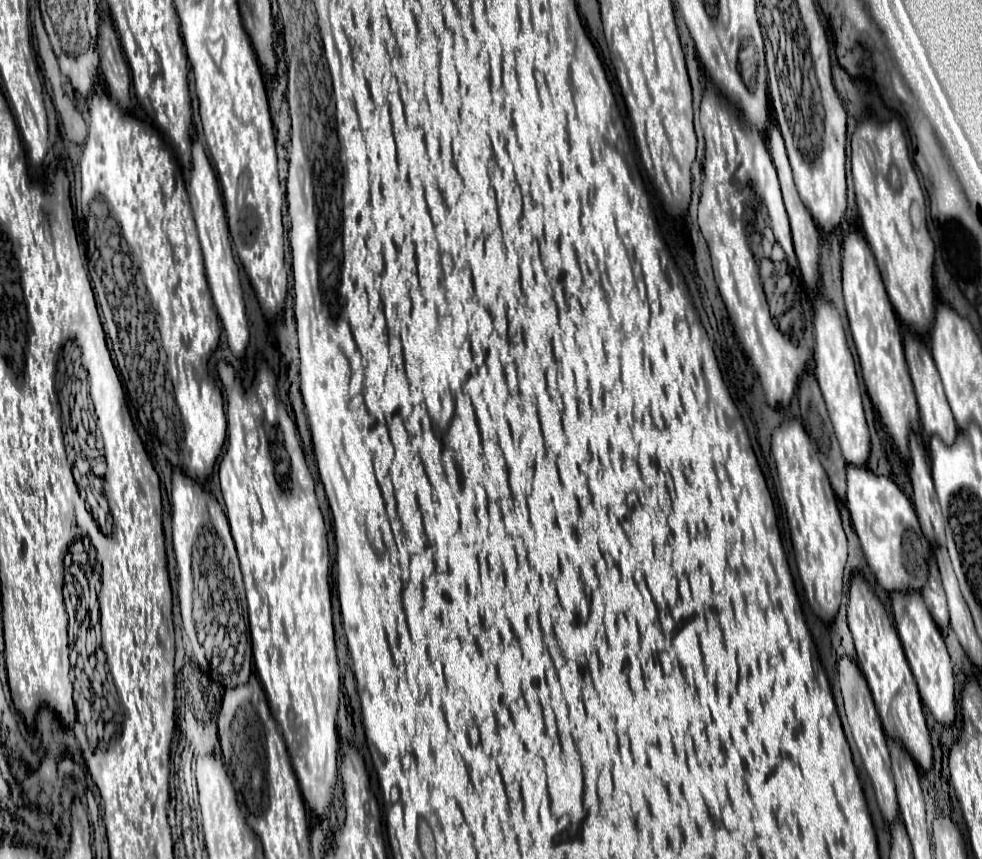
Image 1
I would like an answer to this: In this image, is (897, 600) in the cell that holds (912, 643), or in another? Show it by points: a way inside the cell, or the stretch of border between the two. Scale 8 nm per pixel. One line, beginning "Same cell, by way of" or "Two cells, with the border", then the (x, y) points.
Same cell, by way of (905, 622)

